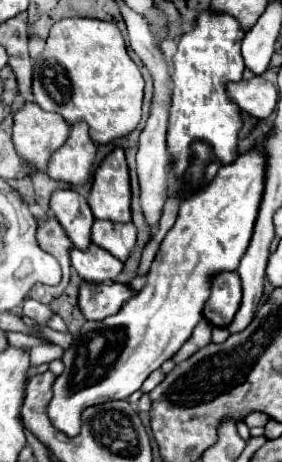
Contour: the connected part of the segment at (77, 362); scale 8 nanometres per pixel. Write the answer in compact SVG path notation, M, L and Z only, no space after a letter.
M262 140L250 152L240 154L234 164L220 168L216 178L208 186L204 186L204 190L198 190L180 204L178 220L162 240L156 258L150 266L144 288L136 292L136 296L132 296L120 308L118 314L112 314L102 322L86 322L80 328L78 336L74 336L72 346L64 350L62 356L64 372L56 378L52 386L54 394L52 400L48 402L48 418L56 430L64 432L66 436L78 436L82 426L80 414L86 408L112 400L126 400L130 394L140 390L144 380L154 370L158 370L168 358L172 358L180 350L180 346L190 338L194 326L202 320L202 308L210 296L212 278L218 276L220 272L234 272L252 238L252 228L256 222L256 214L264 190L264 174L266 174L264 144L266 140Z

